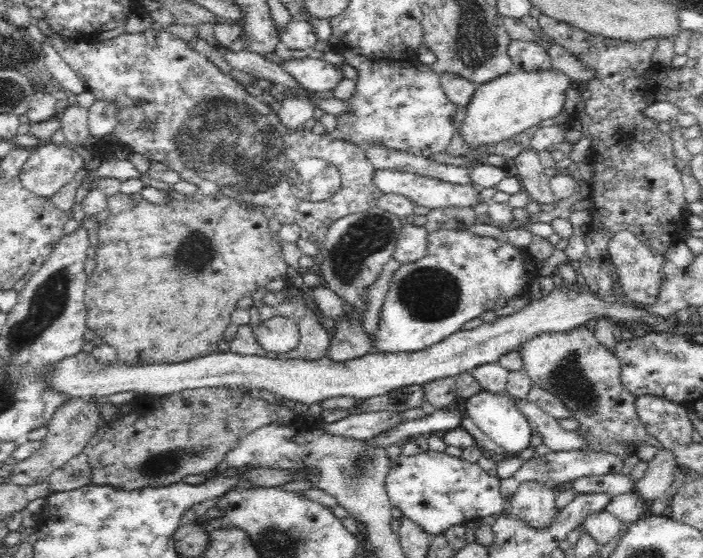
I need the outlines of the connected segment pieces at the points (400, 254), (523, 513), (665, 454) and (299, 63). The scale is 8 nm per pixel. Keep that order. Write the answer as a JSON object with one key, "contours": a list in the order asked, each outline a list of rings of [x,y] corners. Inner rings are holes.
{"contours":[[[[405,220],[396,241],[393,259],[400,265],[421,260],[427,254],[428,233],[423,226]]],[[[528,481],[520,483],[502,513],[519,518],[534,530],[544,530],[554,522],[558,510],[552,489],[539,482]]],[[[664,446],[658,449],[648,461],[648,468],[642,478],[637,480],[634,492],[644,501],[660,498],[669,490],[677,464],[676,455],[670,449]]],[[[302,58],[302,60],[288,60],[282,64],[284,70],[302,87],[321,94],[326,90],[333,90],[344,77],[337,67],[318,58]]]]}

